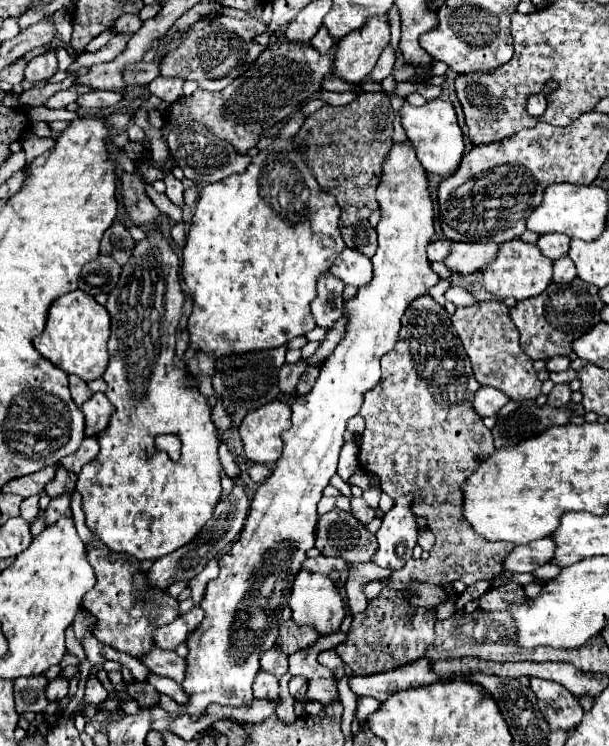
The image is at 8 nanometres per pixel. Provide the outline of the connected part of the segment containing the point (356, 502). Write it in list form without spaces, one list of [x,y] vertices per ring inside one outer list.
[[[352,497],[350,504],[353,516],[362,524],[369,524],[375,517],[375,509],[368,506],[362,497]]]

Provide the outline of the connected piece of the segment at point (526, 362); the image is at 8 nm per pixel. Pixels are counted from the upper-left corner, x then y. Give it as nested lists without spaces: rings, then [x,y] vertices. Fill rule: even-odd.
[[[501,300],[459,306],[451,316],[451,322],[471,360],[475,380],[481,386],[497,388],[505,392],[513,402],[535,400],[541,394],[541,382],[533,368],[533,360],[527,358],[527,354],[523,354],[519,346],[519,330],[509,316],[509,306],[505,306]]]

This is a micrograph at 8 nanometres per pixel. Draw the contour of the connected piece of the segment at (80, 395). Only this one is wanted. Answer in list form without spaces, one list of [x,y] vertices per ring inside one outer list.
[[[69,376],[69,388],[77,406],[81,406],[83,402],[87,402],[87,398],[93,396],[93,392],[87,388],[87,382],[81,380],[79,376]]]

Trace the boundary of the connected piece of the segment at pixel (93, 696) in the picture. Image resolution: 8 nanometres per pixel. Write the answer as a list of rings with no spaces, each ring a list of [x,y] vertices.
[[[91,676],[89,680],[87,680],[87,688],[85,688],[85,704],[103,704],[105,700],[107,700],[107,690],[103,688],[103,684],[95,678],[95,676]]]

